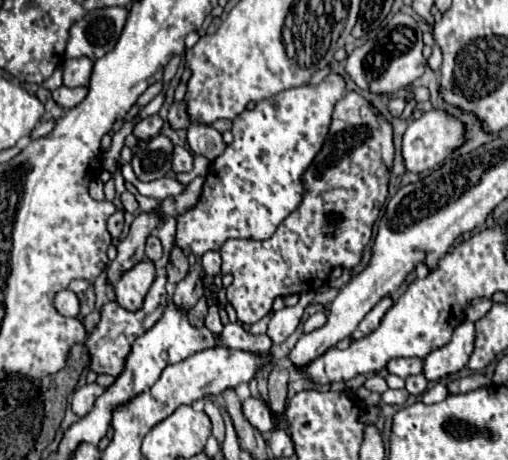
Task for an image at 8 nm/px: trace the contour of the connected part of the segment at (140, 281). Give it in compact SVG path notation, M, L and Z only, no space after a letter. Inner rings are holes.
M145 258L139 264L135 264L135 268L127 270L113 286L117 302L125 310L139 310L147 290L151 288L151 284L155 280L155 274L157 274L157 270L155 270L153 260Z

